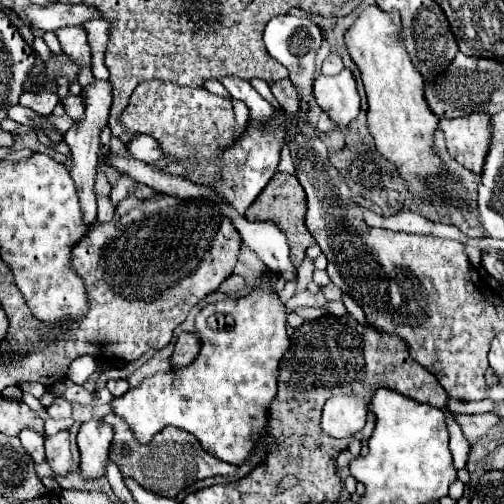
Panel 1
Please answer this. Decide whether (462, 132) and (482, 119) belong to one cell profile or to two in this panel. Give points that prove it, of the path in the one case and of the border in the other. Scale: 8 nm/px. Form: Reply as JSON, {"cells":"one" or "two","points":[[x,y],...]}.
{"cells":"one","points":[[472,139]]}

